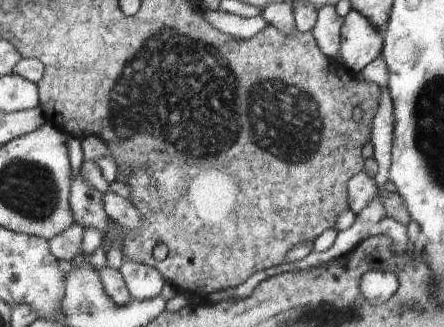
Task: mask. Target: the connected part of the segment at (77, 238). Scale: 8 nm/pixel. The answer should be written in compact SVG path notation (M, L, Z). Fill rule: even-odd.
M70 225L66 231L48 241L49 249L58 261L77 263L86 259L82 249L82 238L83 227Z

